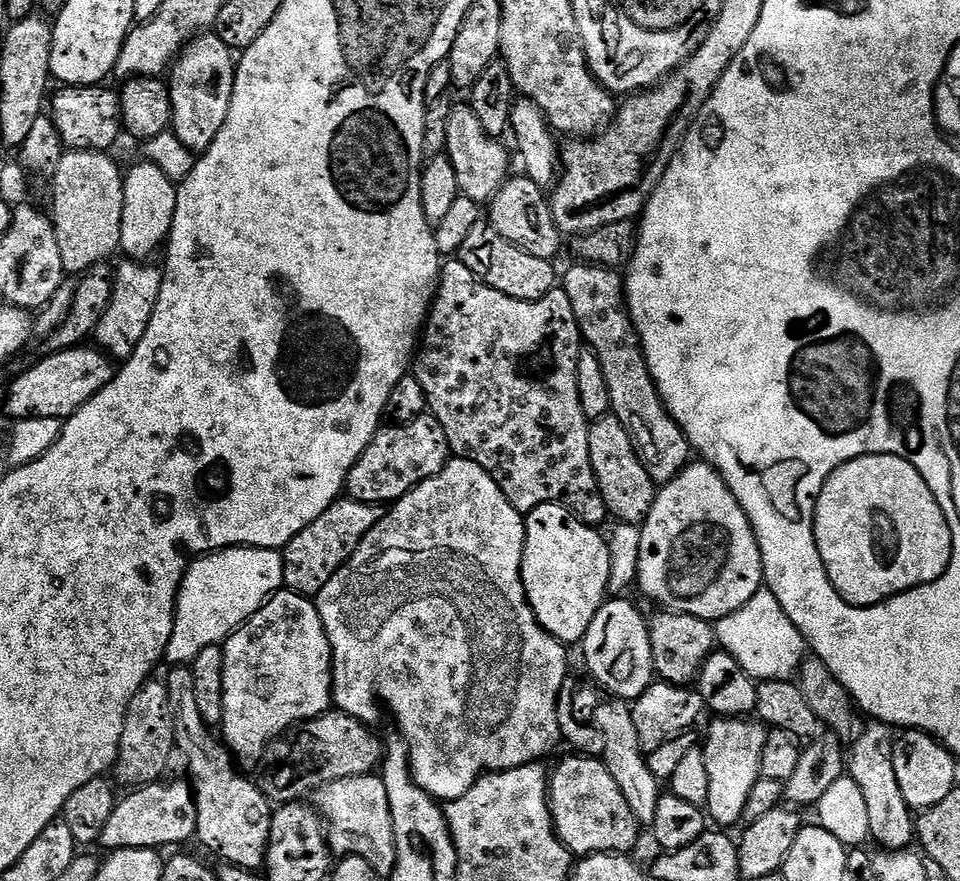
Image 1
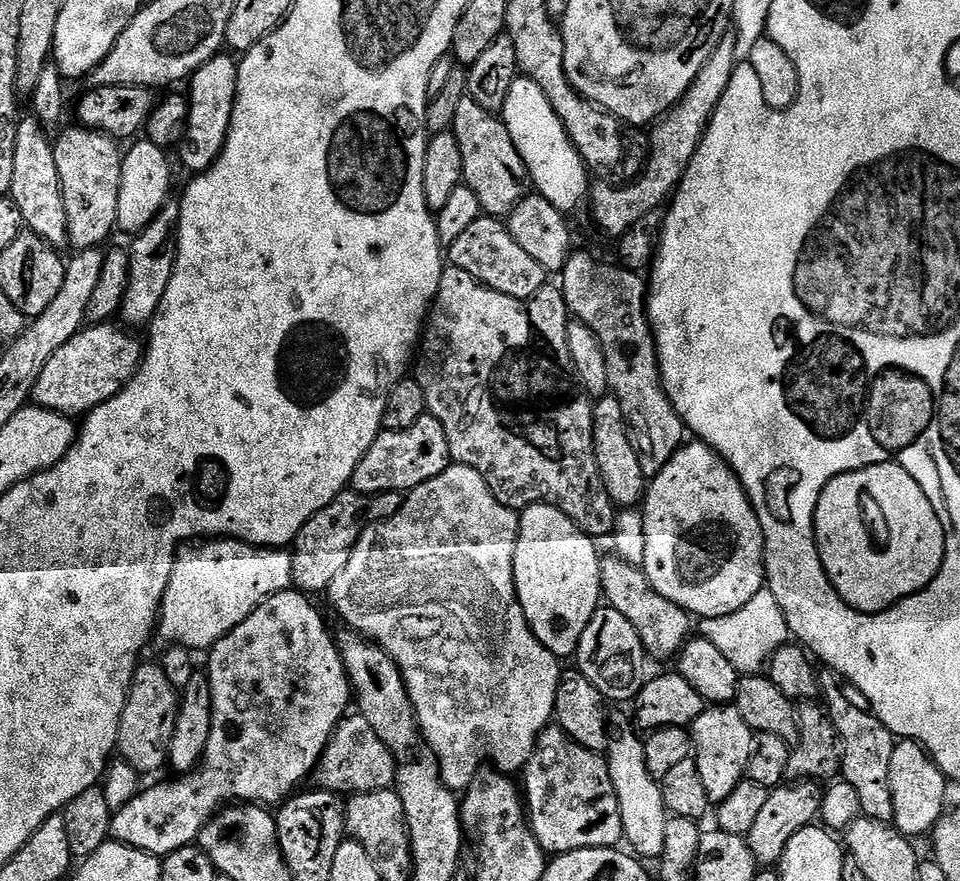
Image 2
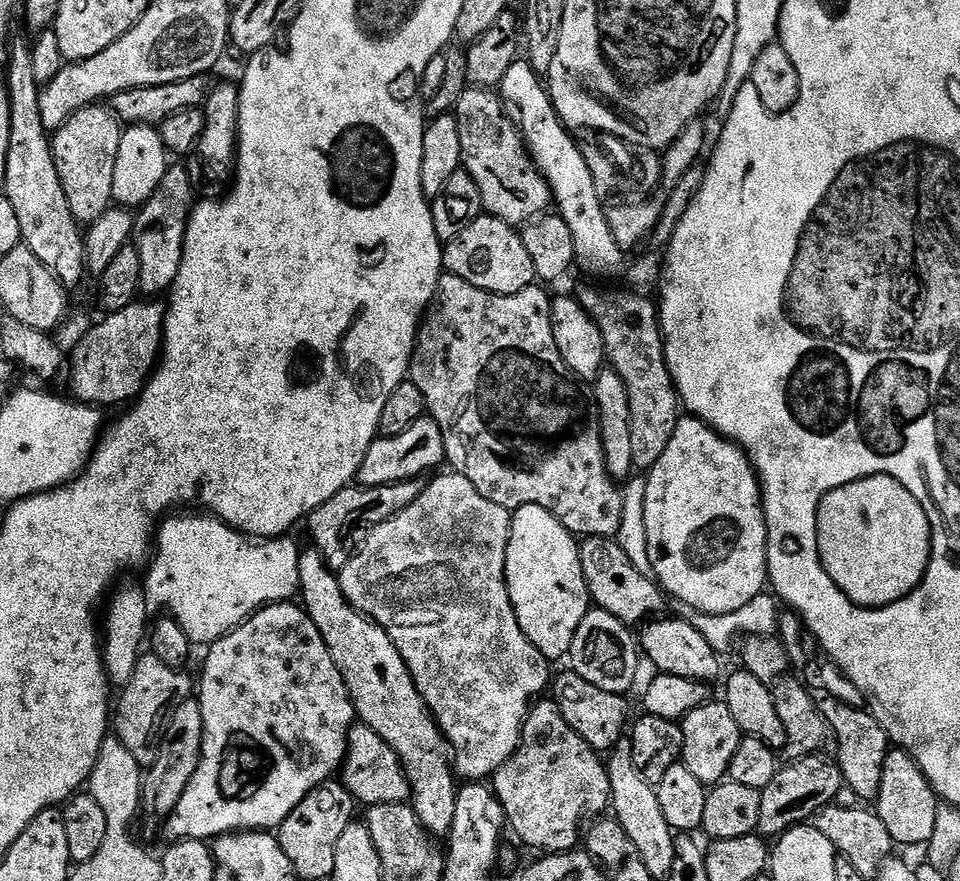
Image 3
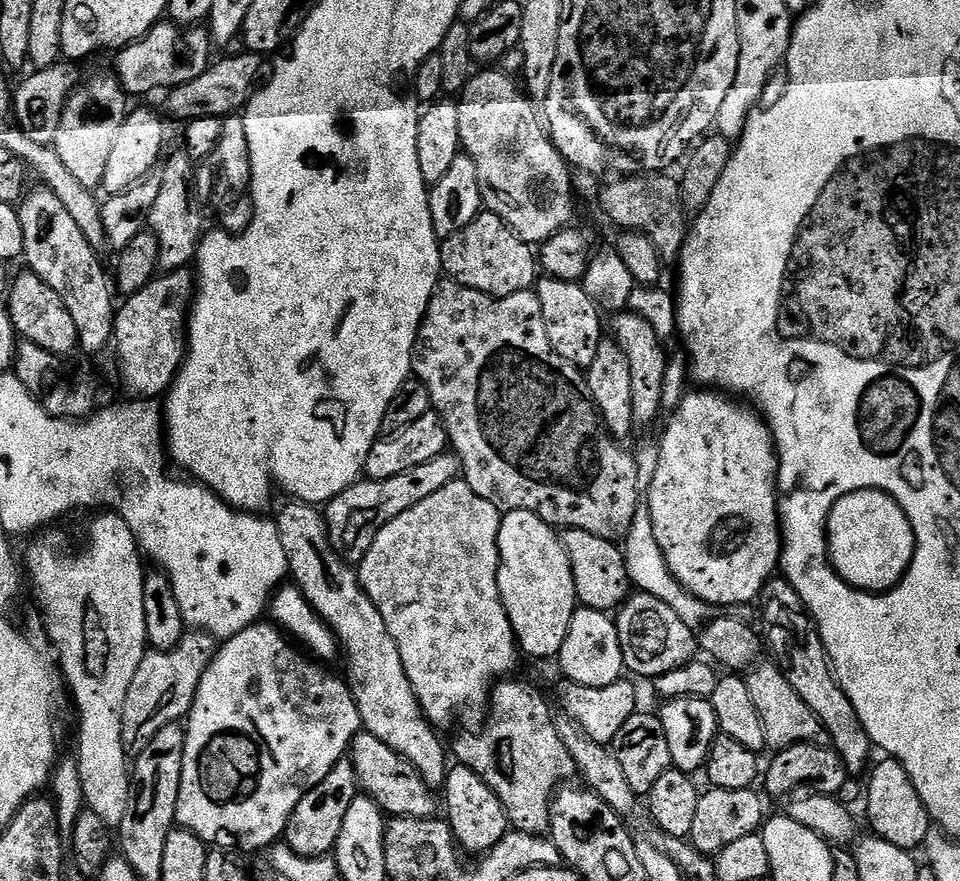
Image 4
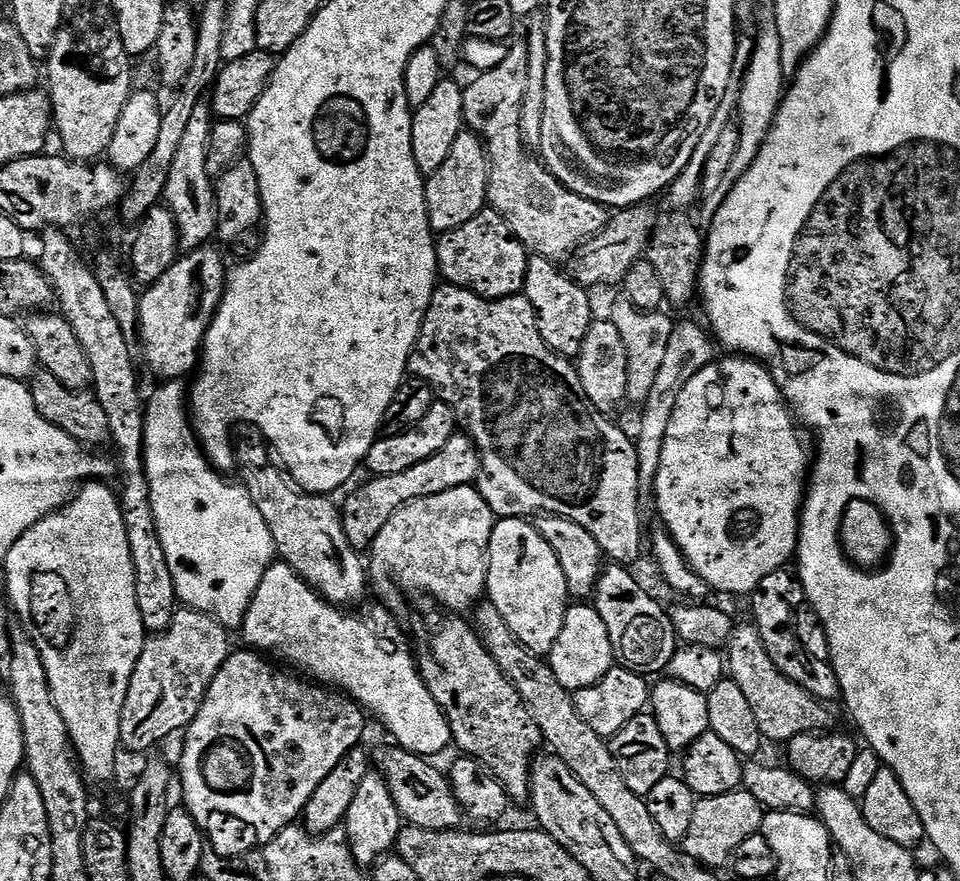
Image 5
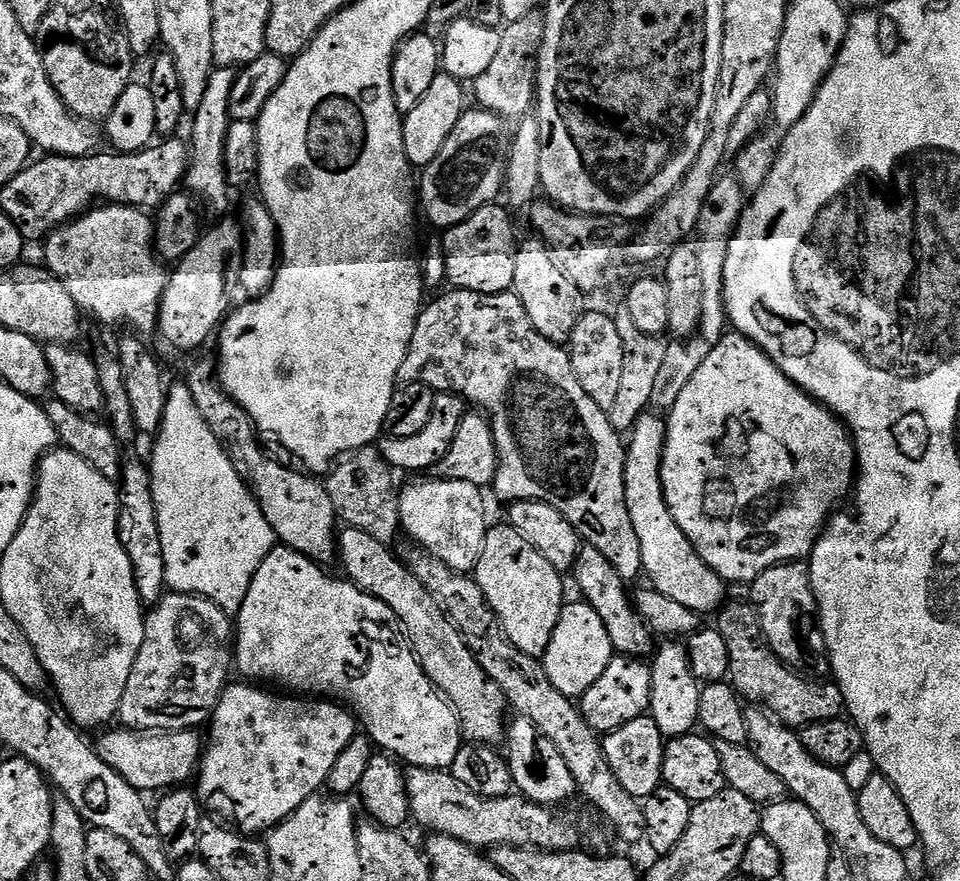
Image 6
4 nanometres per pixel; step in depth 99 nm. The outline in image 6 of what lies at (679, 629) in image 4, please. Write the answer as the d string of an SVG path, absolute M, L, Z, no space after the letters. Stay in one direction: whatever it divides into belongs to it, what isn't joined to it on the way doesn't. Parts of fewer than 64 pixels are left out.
M585 543L581 547L576 559L575 576L576 584L584 595L581 597L590 607L598 610L598 618L602 618L602 626L606 626L606 634L610 634L613 649L621 656L651 657L654 652L652 629L644 623L633 607L633 597L624 589L627 588L625 581L621 580L620 575L610 566L610 562L606 562L604 555L593 544Z

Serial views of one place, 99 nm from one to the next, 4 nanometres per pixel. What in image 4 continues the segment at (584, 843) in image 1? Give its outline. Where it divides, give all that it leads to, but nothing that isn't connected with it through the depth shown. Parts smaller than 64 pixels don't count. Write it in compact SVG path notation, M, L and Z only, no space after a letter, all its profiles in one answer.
M505 678L493 687L490 697L490 713L492 717L488 725L475 736L472 732L464 732L453 744L450 752L459 763L475 768L484 780L498 794L498 802L508 815L508 823L515 831L539 836L549 831L551 822L551 806L554 793L561 786L567 785L571 776L577 775L574 758L570 758L570 750L566 750L566 742L558 734L557 717L552 717L552 708L548 700L532 684L517 678Z

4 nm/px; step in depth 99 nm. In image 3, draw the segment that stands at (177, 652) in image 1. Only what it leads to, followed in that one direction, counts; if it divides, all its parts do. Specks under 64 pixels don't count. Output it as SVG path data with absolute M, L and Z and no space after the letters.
M188 514L169 515L159 525L154 536L154 555L147 565L148 577L142 583L142 591L149 613L159 613L159 608L164 607L163 611L173 616L182 630L186 630L186 638L190 638L193 645L211 646L260 608L291 601L299 593L298 562L302 550L294 541L288 540L292 538L268 538L257 542L211 514L184 515Z

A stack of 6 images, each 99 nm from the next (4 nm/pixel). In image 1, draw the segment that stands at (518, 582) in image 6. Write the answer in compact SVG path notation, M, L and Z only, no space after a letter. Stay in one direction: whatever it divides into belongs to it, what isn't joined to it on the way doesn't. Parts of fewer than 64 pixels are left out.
M565 515L564 524L556 520L544 532L529 531L524 538L522 578L526 598L547 632L565 646L579 645L590 630L590 622L609 595L610 550L607 539L597 529L575 516Z

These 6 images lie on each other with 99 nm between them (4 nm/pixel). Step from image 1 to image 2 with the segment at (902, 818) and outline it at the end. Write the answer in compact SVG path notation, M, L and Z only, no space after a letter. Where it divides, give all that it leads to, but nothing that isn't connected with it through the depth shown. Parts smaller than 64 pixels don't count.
M836 688L828 692L826 711L844 742L844 757L840 767L843 783L854 786L861 813L871 820L894 821L894 794L890 790L890 758L894 758L897 737L893 736L891 730L878 717L873 716L867 707L859 708L858 705L851 704Z

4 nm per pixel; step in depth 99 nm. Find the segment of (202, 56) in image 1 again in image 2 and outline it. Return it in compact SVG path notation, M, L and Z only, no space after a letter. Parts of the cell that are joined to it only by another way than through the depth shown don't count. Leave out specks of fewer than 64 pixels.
M221 54L210 58L199 70L192 73L187 81L188 128L178 148L180 160L189 168L189 173L205 172L222 154L224 143L228 140L228 131L232 125L232 115L236 105L238 90L238 64L231 55Z

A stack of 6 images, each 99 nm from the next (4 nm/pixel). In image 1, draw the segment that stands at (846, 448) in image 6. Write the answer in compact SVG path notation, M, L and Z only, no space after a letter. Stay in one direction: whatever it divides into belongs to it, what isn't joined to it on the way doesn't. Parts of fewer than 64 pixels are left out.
M703 462L688 467L656 493L656 501L640 529L642 554L638 561L638 588L652 600L660 600L659 607L685 612L709 622L734 614L764 584L762 554L754 530L734 494L726 486L715 467Z

